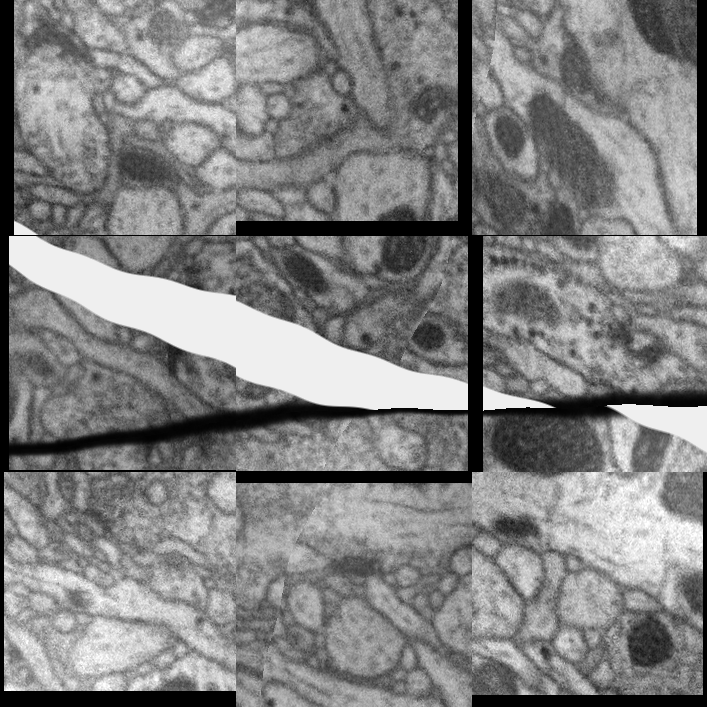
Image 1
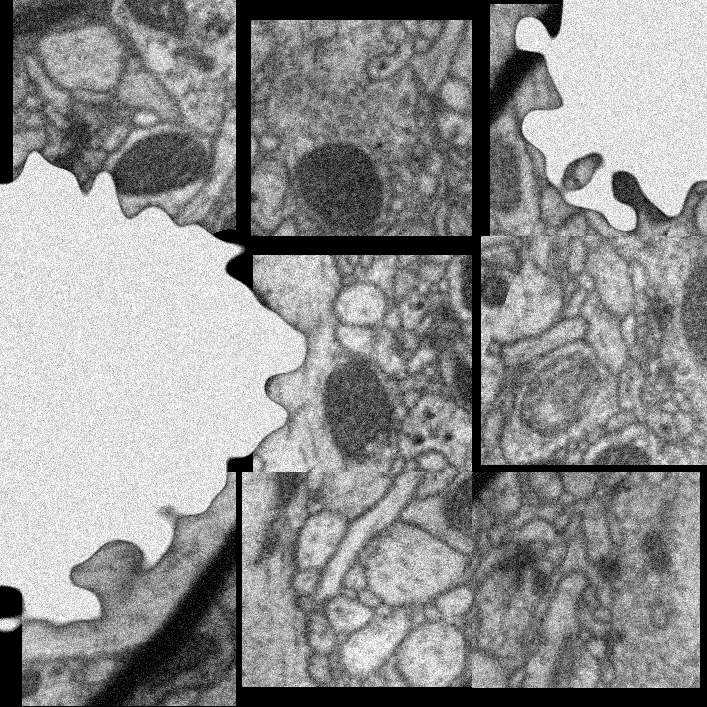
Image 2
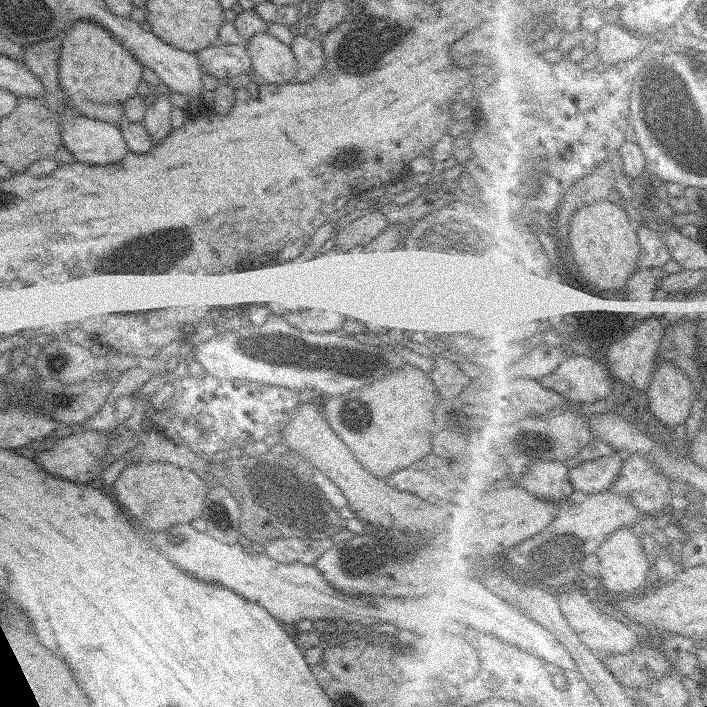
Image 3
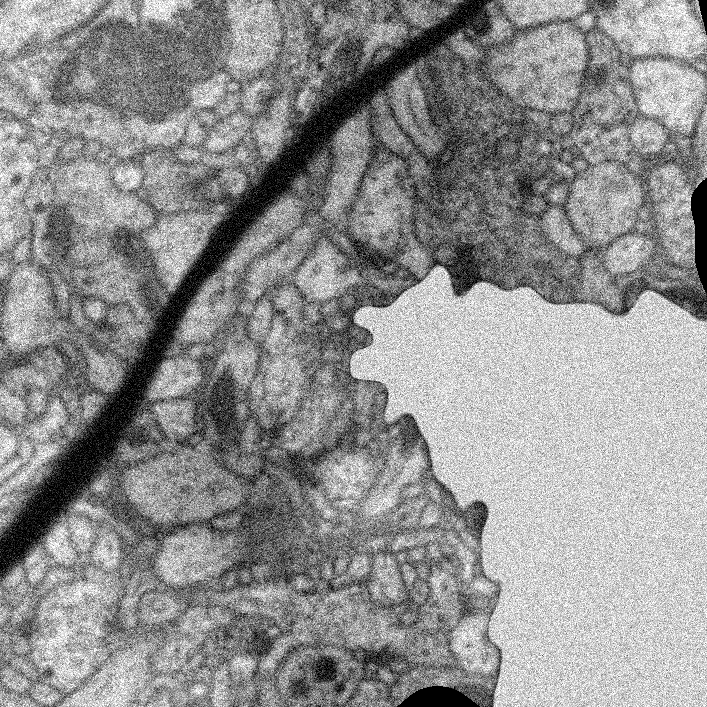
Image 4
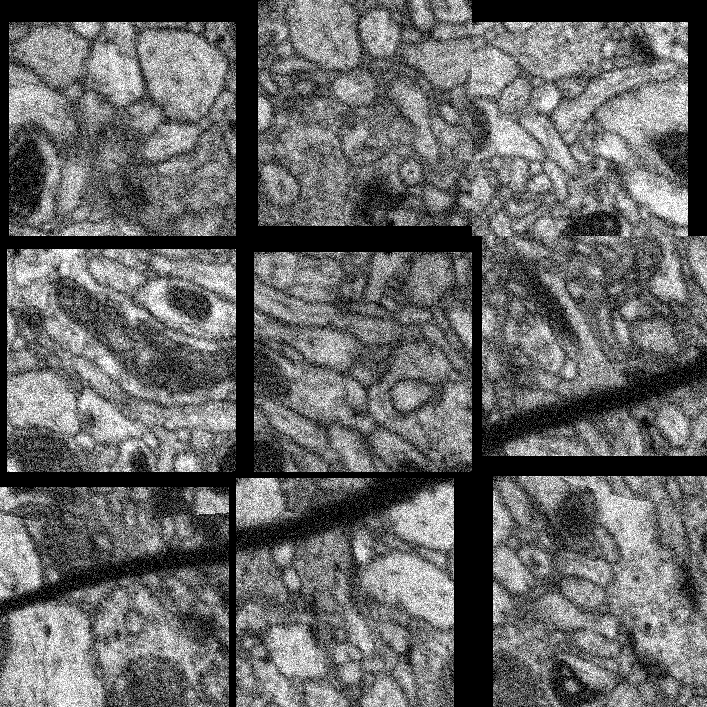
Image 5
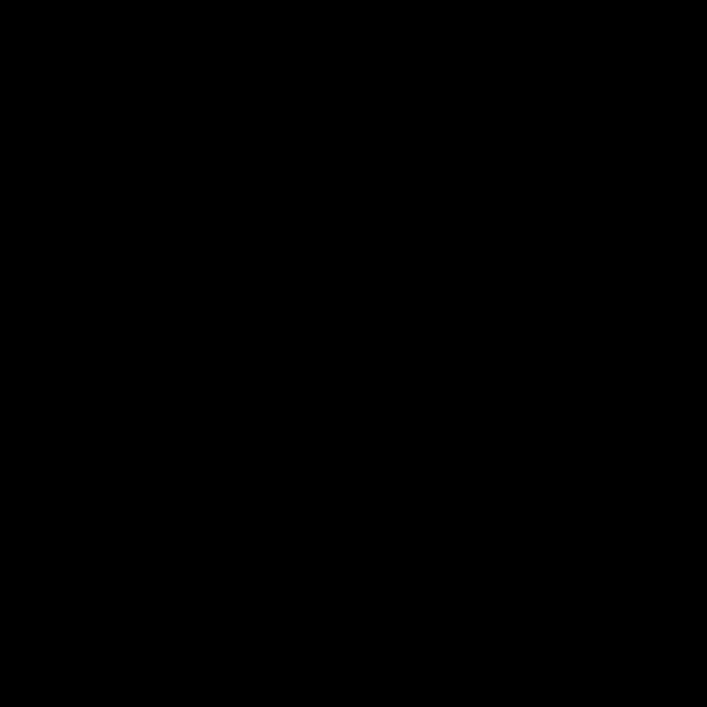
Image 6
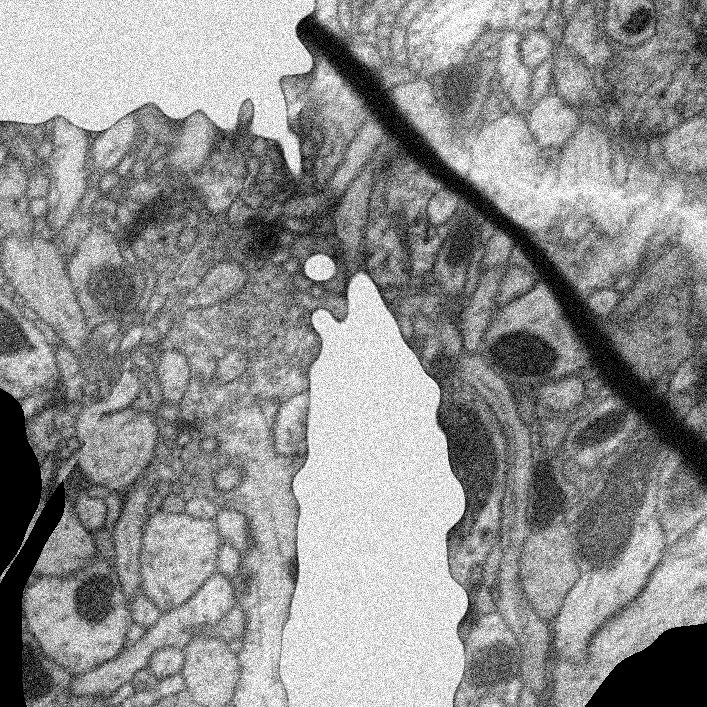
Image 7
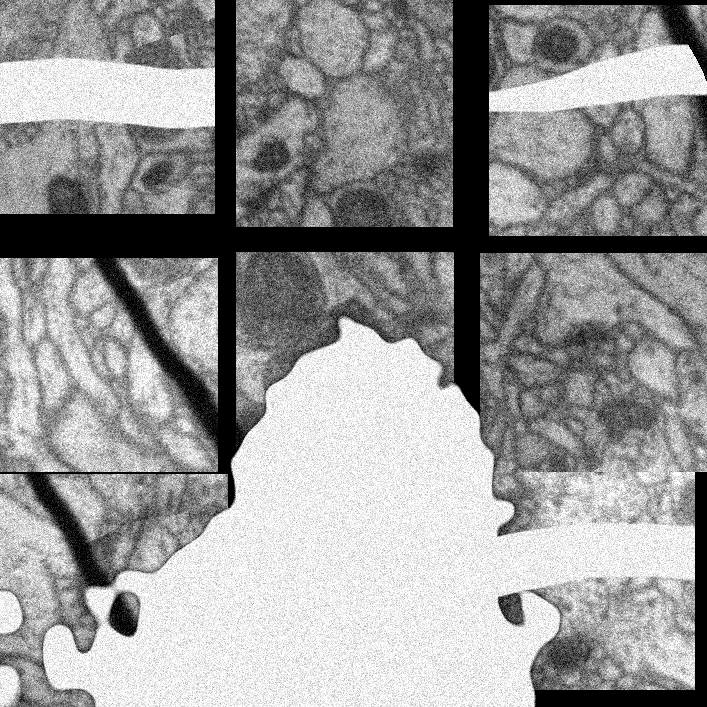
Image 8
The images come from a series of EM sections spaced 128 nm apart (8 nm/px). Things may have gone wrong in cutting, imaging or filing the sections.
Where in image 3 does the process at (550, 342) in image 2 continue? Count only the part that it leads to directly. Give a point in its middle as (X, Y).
(450, 381)

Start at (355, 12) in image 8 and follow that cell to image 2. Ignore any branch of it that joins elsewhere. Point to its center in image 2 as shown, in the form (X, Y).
(430, 657)

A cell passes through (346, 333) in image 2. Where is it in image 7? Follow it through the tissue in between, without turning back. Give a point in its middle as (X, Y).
(174, 376)

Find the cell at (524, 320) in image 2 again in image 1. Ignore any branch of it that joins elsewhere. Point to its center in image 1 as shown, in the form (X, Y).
(381, 214)

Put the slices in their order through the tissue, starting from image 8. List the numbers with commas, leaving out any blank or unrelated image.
8, 4, 5, 7, 1, 3, 2

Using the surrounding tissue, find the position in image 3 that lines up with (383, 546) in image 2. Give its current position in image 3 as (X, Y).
(86, 84)

